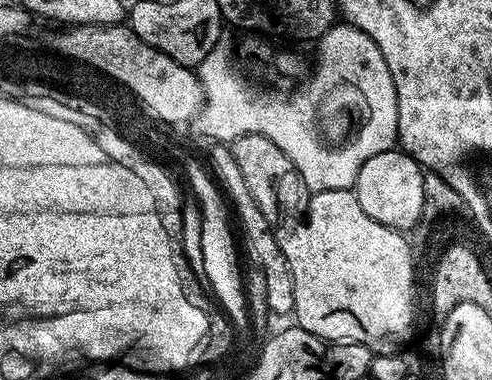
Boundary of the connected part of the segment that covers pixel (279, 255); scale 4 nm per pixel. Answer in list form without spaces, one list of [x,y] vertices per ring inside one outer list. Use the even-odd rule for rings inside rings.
[[[214,144],[209,153],[208,164],[211,166],[212,176],[223,190],[224,196],[231,202],[232,208],[237,208],[237,217],[241,220],[241,233],[245,236],[245,245],[249,248],[249,257],[258,265],[259,276],[263,278],[267,289],[267,307],[270,314],[293,313],[295,307],[295,279],[291,279],[291,267],[287,263],[287,255],[283,255],[283,247],[277,241],[274,226],[259,211],[259,203],[251,196],[247,182],[239,172],[239,163],[235,163],[235,155],[228,144]]]

